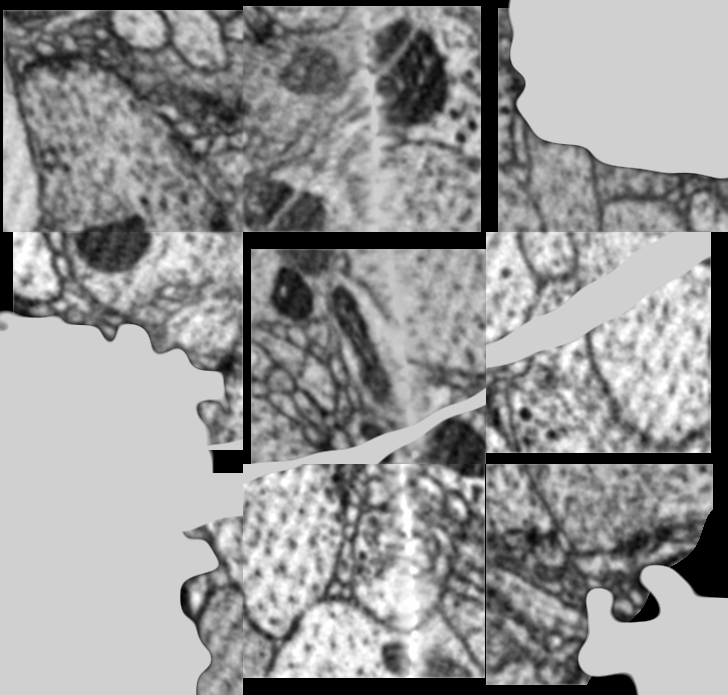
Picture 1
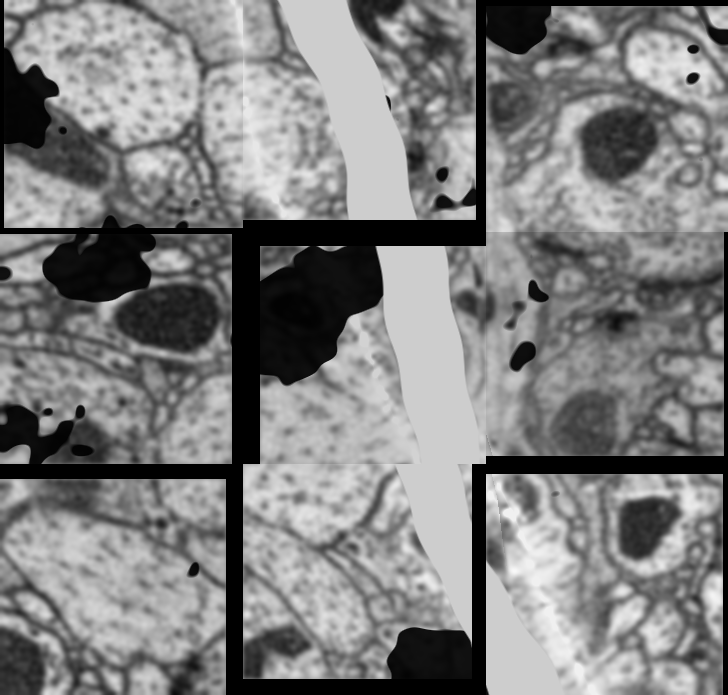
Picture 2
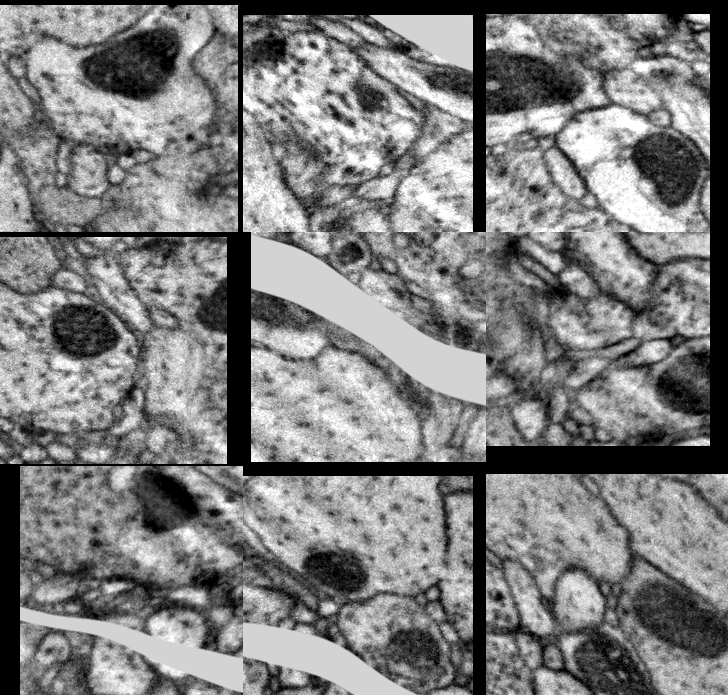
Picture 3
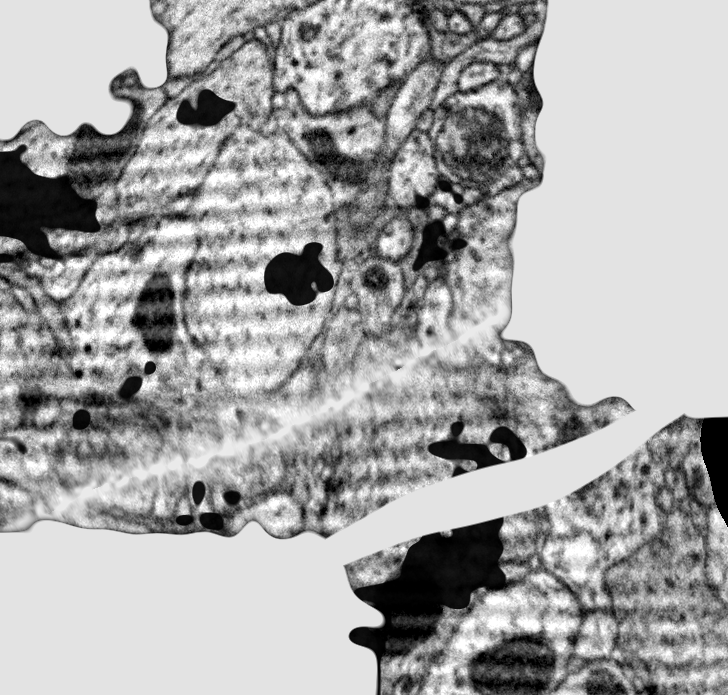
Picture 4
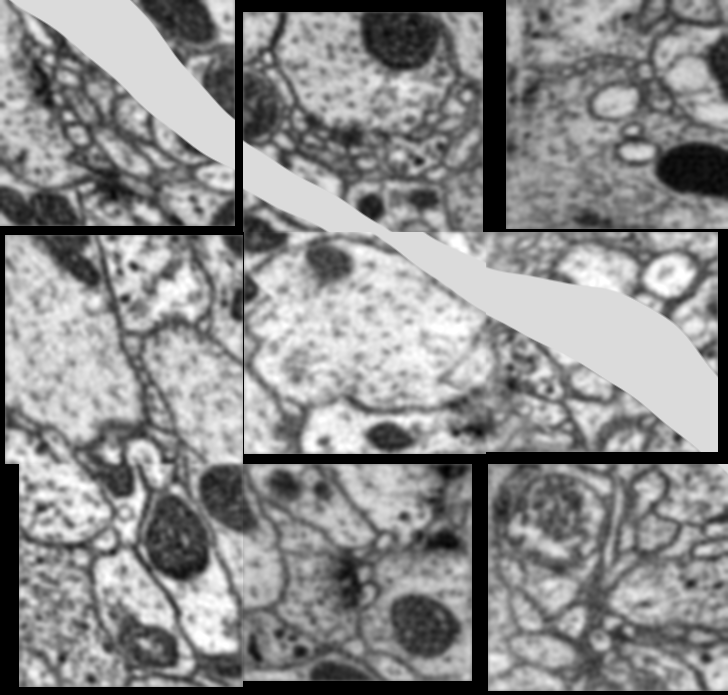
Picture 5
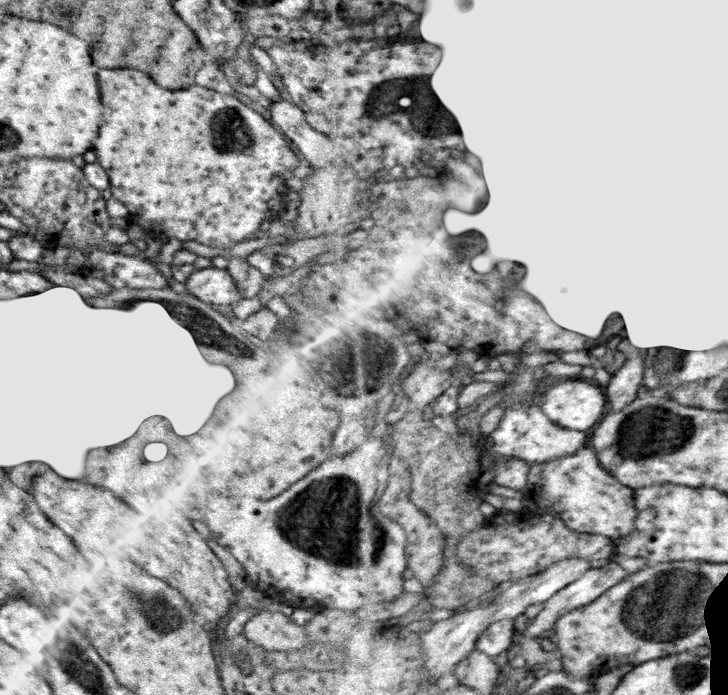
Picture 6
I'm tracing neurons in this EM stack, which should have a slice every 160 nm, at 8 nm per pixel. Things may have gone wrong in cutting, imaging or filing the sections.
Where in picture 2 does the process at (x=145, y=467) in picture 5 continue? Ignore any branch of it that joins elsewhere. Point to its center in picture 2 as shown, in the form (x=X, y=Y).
(x=150, y=691)

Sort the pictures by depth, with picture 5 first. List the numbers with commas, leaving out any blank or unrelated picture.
5, 4, 3, 6, 1, 2

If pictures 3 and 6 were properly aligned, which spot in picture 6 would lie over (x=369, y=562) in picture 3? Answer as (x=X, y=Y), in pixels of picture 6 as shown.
(x=30, y=134)

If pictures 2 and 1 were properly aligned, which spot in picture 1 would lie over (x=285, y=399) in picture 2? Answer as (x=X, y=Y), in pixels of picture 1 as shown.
(x=432, y=337)

